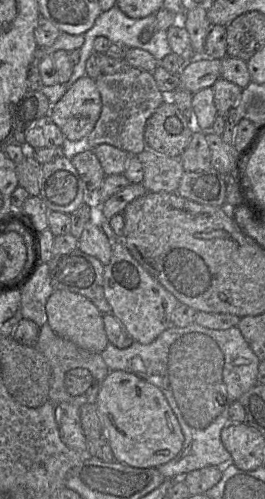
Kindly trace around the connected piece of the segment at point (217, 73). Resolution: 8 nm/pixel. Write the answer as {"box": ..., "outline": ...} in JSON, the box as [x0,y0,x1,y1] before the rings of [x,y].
{"box":[179,56,221,93],"outline":[[[196,56],[188,60],[179,73],[179,87],[190,93],[212,87],[221,78],[221,59]]]}

